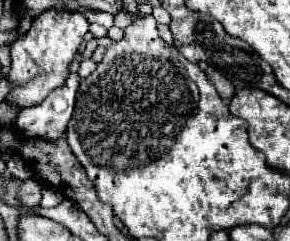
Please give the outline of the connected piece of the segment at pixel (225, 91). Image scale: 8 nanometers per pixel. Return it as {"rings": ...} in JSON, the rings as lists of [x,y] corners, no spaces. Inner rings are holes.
{"rings":[[[206,66],[206,68],[204,68],[204,72],[208,74],[210,82],[216,86],[216,90],[218,90],[220,98],[228,104],[228,102],[232,100],[232,96],[234,96],[234,86],[232,86],[232,84],[222,76],[222,74],[218,74],[218,70],[214,70],[214,68],[210,68],[210,66]]]}

